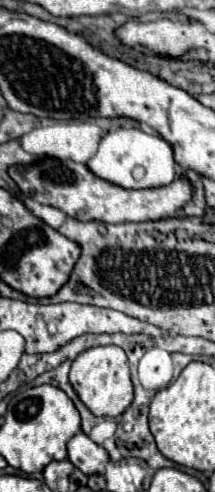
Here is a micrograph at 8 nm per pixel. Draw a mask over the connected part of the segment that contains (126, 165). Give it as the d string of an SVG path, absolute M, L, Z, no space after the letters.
M121 127L121 129L109 131L101 139L99 149L93 155L93 159L87 163L87 167L101 179L107 179L109 183L115 183L115 185L127 187L127 189L163 187L177 177L171 145L161 135L149 135L135 127L133 129Z

